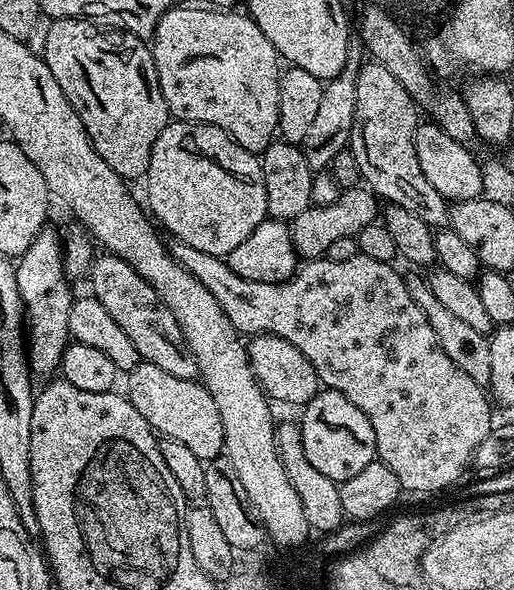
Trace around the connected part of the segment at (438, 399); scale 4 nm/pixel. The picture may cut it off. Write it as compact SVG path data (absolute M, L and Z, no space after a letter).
M174 240L169 245L169 249L176 258L176 262L180 262L180 266L184 266L184 270L193 274L197 281L210 291L212 298L216 298L216 302L220 302L220 310L224 310L224 314L228 314L228 322L232 322L232 326L239 334L245 334L250 338L275 336L284 338L284 342L292 342L292 346L296 346L296 350L300 350L300 354L304 354L304 358L308 358L308 362L312 362L319 381L326 388L344 394L344 398L348 398L348 402L352 402L352 406L360 406L360 410L364 410L368 422L372 422L372 434L376 434L377 459L386 464L388 470L392 470L392 474L396 474L400 486L407 493L442 492L445 488L452 487L461 478L462 471L466 467L468 469L471 467L480 442L484 442L484 438L490 433L492 427L492 421L490 421L492 404L488 399L487 389L483 385L472 382L472 378L468 378L468 374L464 374L464 370L460 370L460 366L456 366L456 362L452 362L452 358L448 358L448 354L444 354L444 350L440 350L440 342L436 342L436 334L432 330L432 326L428 326L428 318L424 318L424 310L420 310L420 306L416 306L416 302L412 302L412 294L408 294L408 286L403 273L401 271L398 273L394 264L376 262L376 258L368 258L361 254L356 258L348 258L348 262L332 262L325 258L307 260L289 280L273 284L272 282L252 282L248 278L240 278L240 274L233 272L223 257L204 254L204 250L196 250L193 246L188 246L179 240Z

